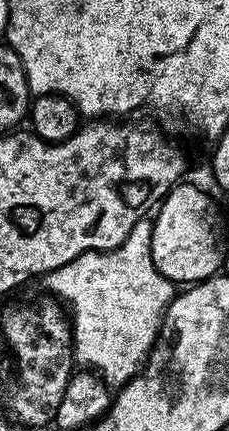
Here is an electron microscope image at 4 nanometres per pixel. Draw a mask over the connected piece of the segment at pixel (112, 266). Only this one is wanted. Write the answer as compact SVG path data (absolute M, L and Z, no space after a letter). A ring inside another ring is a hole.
M143 218L117 248L82 253L45 276L52 295L68 302L76 363L94 370L113 388L140 373L158 341L164 312L175 295L174 283L161 276L153 264L152 224L152 219Z

